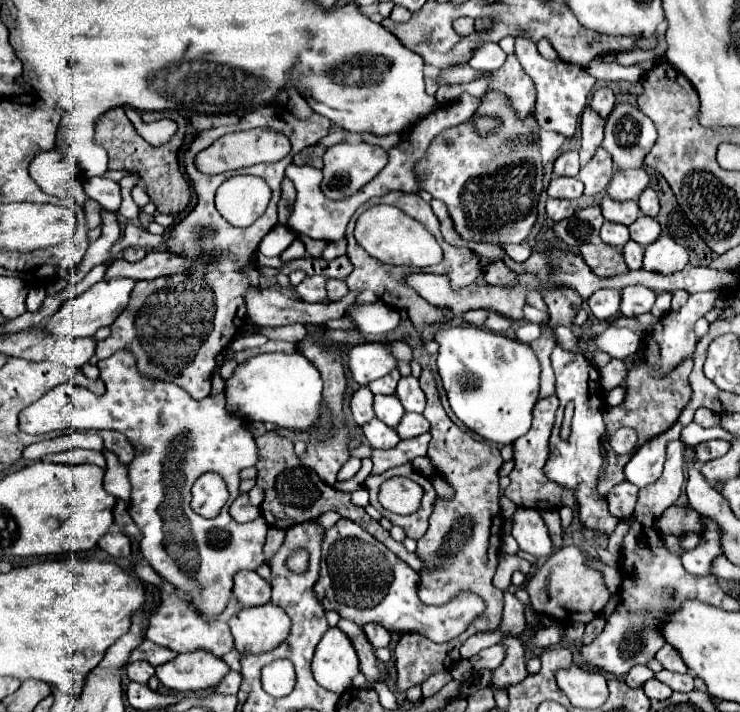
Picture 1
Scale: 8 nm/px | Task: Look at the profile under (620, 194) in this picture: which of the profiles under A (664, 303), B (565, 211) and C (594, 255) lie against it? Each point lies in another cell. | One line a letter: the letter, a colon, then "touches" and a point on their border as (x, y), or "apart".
A: apart
B: apart
C: apart

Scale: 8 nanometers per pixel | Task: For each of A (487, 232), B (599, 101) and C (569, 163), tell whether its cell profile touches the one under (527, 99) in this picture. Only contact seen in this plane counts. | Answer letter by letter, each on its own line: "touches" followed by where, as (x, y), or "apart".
A: touches (511, 103)
B: apart
C: apart

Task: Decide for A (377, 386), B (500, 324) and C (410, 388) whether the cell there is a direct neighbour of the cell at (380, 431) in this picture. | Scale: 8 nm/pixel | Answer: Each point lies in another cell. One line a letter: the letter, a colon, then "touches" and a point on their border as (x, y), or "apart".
A: apart
B: apart
C: apart

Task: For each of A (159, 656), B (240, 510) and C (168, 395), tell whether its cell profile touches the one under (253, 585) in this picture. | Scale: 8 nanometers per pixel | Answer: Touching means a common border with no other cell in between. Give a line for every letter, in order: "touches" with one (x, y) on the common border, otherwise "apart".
A: apart
B: apart
C: touches (233, 579)

